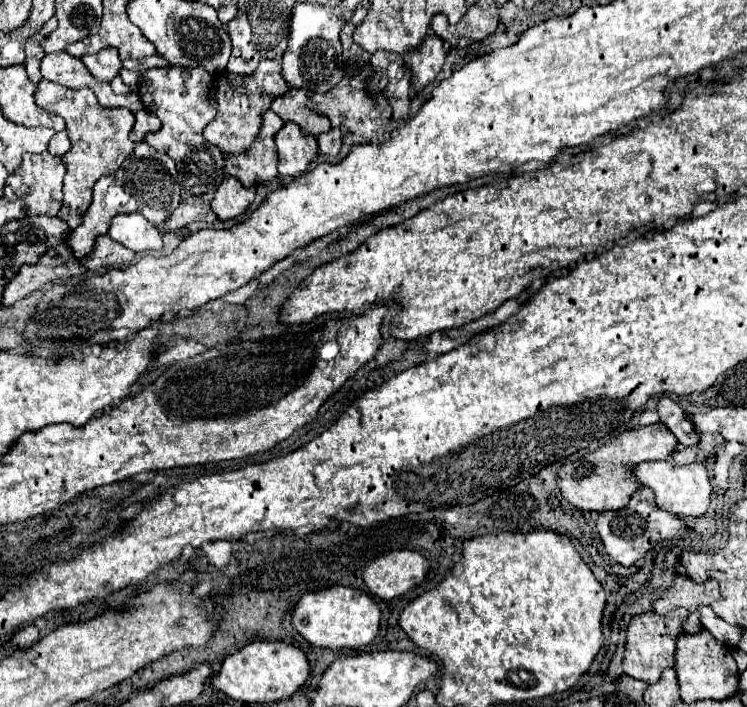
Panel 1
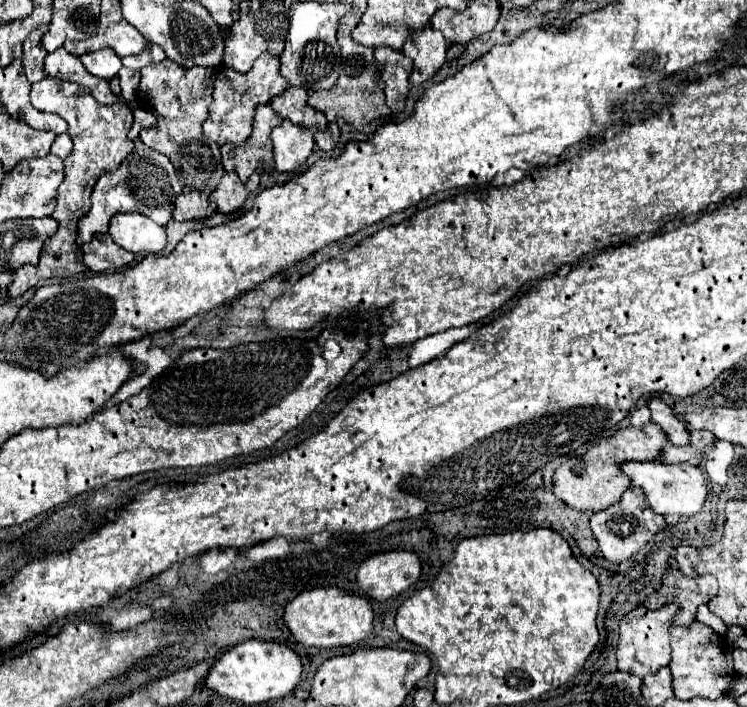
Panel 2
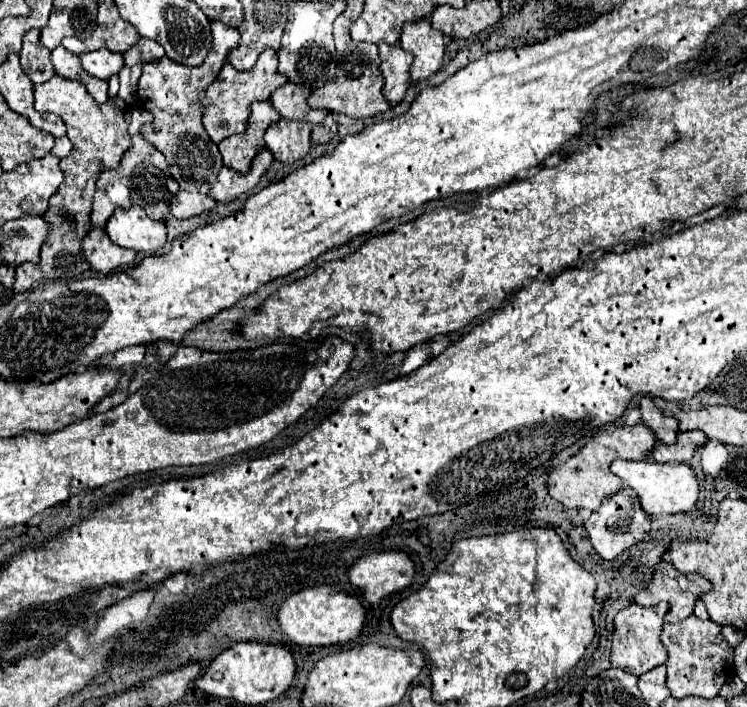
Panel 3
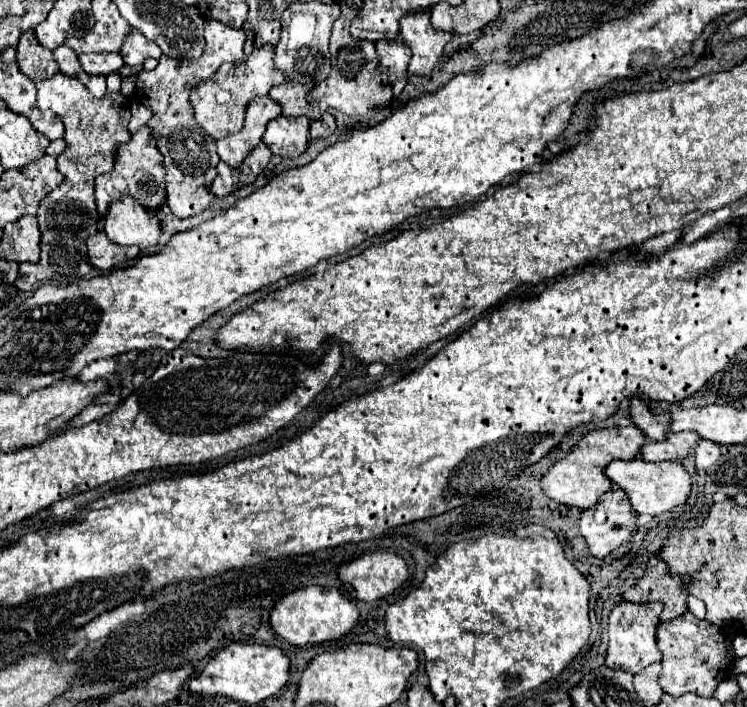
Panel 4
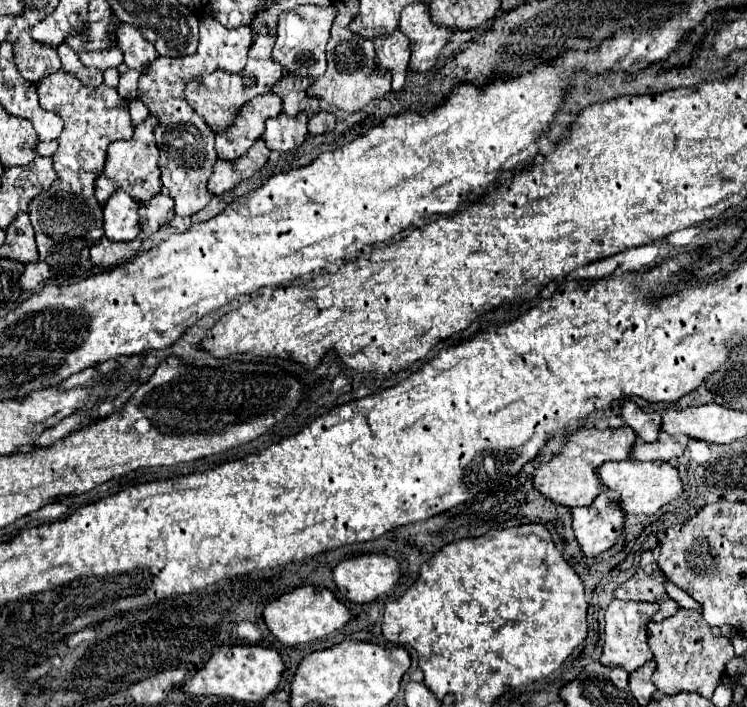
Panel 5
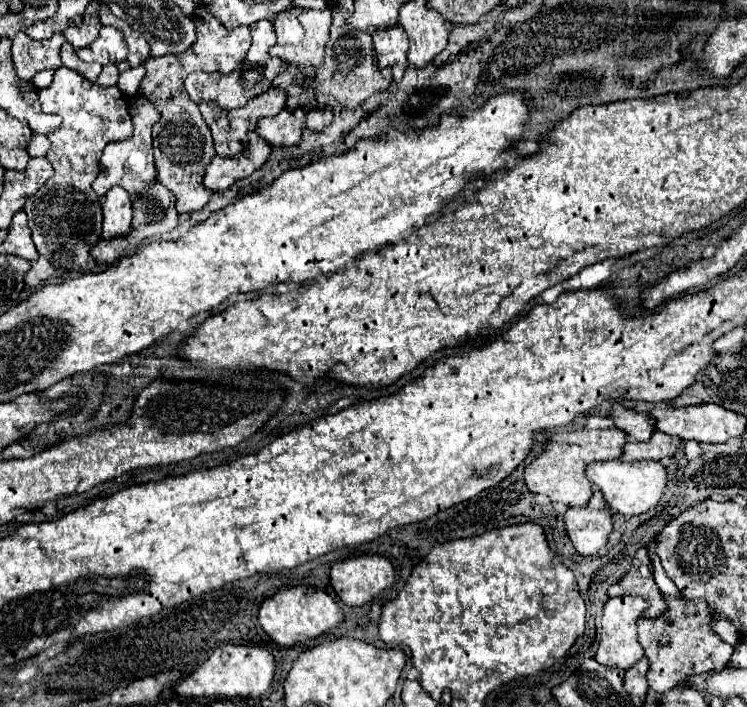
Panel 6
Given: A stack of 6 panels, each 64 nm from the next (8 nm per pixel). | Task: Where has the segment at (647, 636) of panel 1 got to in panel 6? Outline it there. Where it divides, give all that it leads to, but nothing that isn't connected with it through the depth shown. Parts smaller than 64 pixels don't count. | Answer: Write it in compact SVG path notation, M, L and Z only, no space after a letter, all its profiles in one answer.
M624 594L616 598L608 598L604 604L604 614L600 622L600 636L598 636L598 650L596 650L596 660L604 666L610 668L622 668L628 670L634 662L644 658L644 650L636 640L636 622L644 616L644 610L648 604L640 596Z

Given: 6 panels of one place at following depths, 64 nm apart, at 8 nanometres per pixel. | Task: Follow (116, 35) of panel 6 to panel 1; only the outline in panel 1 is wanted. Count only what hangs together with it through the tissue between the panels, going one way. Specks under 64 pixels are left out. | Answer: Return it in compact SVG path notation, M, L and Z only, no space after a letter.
M104 48L100 50L98 54L92 54L92 56L82 56L80 58L86 68L90 70L90 74L98 80L104 80L104 82L110 82L112 78L118 76L122 64L120 64L120 56L116 52L116 48Z

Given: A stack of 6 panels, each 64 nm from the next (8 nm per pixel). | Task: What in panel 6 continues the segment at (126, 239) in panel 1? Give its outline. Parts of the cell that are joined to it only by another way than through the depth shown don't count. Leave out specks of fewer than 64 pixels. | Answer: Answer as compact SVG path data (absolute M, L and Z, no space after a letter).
M112 186L102 202L104 224L102 224L102 238L110 240L122 236L130 230L132 222L132 200L128 192L120 186Z

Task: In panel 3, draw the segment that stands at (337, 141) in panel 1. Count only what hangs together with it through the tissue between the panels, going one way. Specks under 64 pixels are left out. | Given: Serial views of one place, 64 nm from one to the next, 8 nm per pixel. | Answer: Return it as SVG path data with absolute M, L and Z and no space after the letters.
M330 114L326 116L326 120L322 124L312 126L312 142L316 142L316 144L328 144L334 136L336 136L336 122Z

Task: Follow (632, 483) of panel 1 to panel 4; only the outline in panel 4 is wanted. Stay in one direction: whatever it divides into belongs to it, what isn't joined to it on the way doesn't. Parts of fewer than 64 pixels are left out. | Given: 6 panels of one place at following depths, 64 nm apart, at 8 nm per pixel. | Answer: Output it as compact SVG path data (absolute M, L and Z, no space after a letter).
M636 426L590 430L562 460L554 462L548 468L548 472L540 480L540 488L548 498L552 498L558 504L574 506L580 510L592 508L600 500L600 496L612 488L612 482L604 474L604 468L612 462L612 456L620 460L632 460L638 456L644 444L646 438Z

